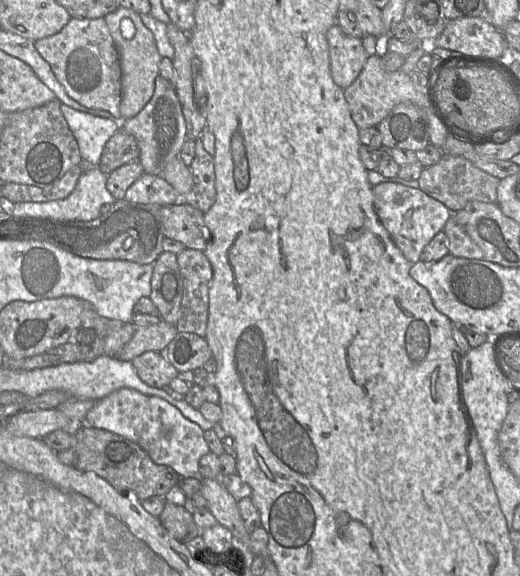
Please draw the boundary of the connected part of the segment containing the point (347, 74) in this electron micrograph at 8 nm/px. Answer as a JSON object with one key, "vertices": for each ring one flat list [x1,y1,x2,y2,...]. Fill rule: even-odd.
{"vertices":[[336,24,326,32,326,39,331,77,344,90,358,77,369,56,360,38,343,33]]}

